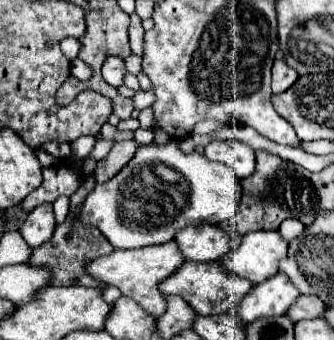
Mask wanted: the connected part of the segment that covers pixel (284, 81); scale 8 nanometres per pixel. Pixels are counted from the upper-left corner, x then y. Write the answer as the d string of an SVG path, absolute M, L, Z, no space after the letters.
M276 58L272 66L272 92L280 94L288 90L296 80L298 80L298 74L282 58Z

